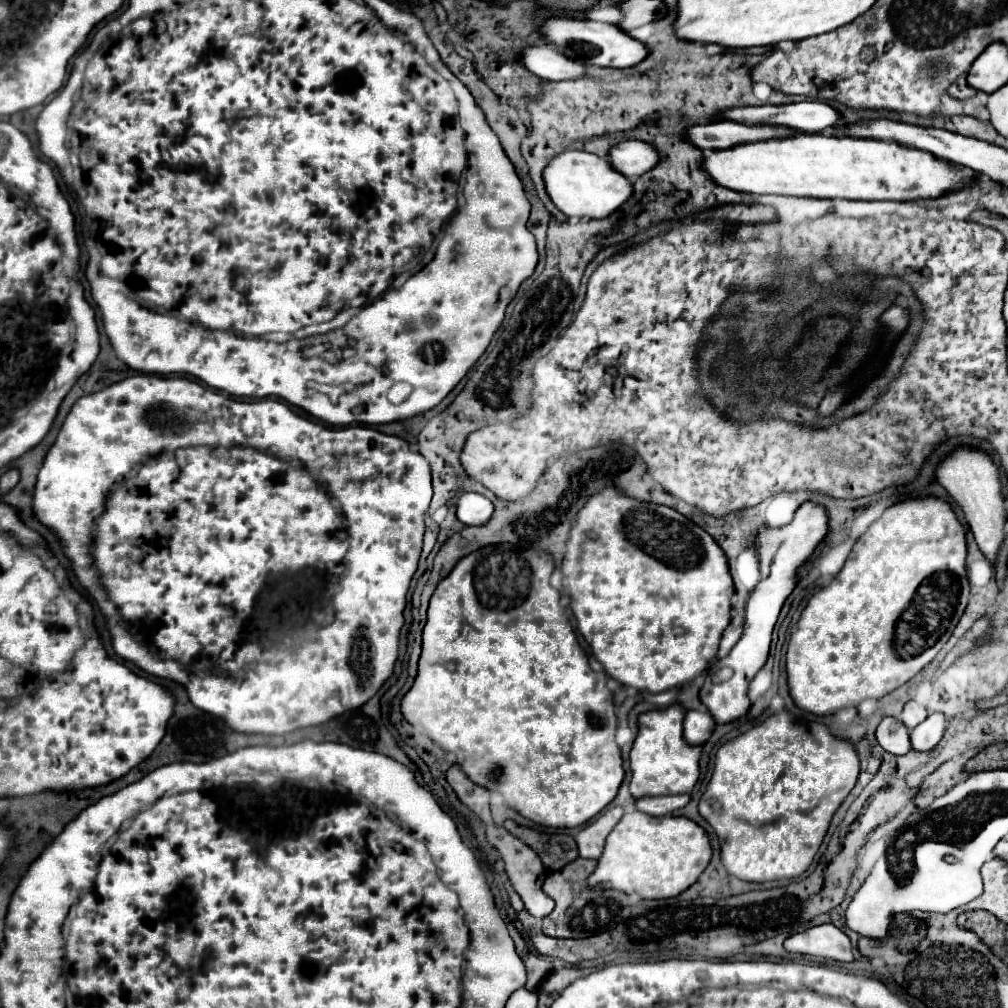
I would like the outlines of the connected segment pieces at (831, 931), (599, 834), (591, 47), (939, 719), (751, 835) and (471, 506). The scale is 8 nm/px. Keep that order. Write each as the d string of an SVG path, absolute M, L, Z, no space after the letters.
M834 924L812 926L784 940L784 948L792 954L808 954L836 962L852 962L850 938Z
M610 808L596 822L582 828L576 836L580 856L582 858L600 858L606 836L612 832L612 828L618 824L618 820L622 816L624 816L624 808Z
M550 18L542 26L542 34L562 48L570 58L580 60L586 66L604 66L604 68L630 68L636 66L646 58L650 50L646 46L626 34L616 24L604 24L604 22L592 22L592 20L572 20L572 18Z
M942 712L930 714L922 724L918 724L918 726L910 732L912 748L914 748L914 750L920 750L920 752L932 750L932 748L940 742L946 726L948 726L948 720L946 720L946 716L944 716Z
M788 712L774 714L752 730L726 742L714 760L714 772L700 798L698 812L720 840L720 862L730 876L746 882L792 880L808 870L830 818L854 788L860 772L858 756L850 742L834 738L826 726L812 724L812 732L792 722Z
M466 492L460 496L460 500L456 504L456 516L466 526L474 526L474 524L482 526L482 524L490 522L490 518L494 516L494 504L482 494Z

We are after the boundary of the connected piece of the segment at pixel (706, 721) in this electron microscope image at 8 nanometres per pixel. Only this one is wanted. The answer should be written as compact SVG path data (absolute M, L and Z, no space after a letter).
M690 710L684 718L684 740L690 742L690 746L702 746L712 736L714 726L716 722L708 712Z

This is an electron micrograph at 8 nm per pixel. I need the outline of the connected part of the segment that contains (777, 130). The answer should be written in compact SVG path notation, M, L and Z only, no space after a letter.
M720 120L706 126L694 126L686 130L686 140L698 146L700 150L726 150L746 142L772 140L772 138L790 138L798 134L796 130L784 130L784 126L748 126L734 120Z

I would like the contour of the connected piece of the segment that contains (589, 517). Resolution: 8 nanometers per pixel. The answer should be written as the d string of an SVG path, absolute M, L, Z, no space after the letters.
M614 488L602 490L600 494L592 496L586 502L586 506L578 512L578 522L570 532L570 540L566 546L562 574L564 574L564 592L570 596L570 608L574 612L576 622L578 622L580 634L590 644L592 654L604 666L606 674L610 678L618 680L622 686L634 688L638 692L650 692L650 694L658 694L658 692L666 692L666 690L674 690L674 688L684 688L694 678L706 674L710 660L716 658L718 646L720 646L720 636L722 636L724 628L730 624L732 596L736 592L730 570L728 570L728 560L726 560L726 554L722 552L722 548L714 542L714 538L708 532L704 532L700 526L690 522L686 516L682 516L674 508L638 502L638 500L624 496L622 492L618 492Z

